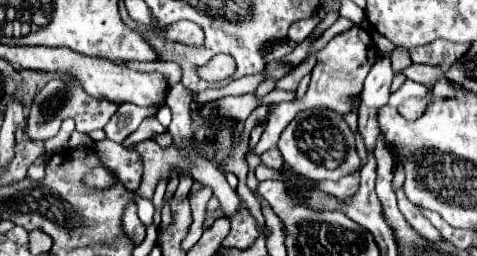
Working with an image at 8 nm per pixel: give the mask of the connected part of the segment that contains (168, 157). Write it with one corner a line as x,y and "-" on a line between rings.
142,141
134,149
144,159
144,177
142,177
142,185
138,189
138,195
152,199
158,181
162,177
168,177
172,167
188,173
190,163
182,157
182,153
174,145
168,147
168,149
162,149
156,141

